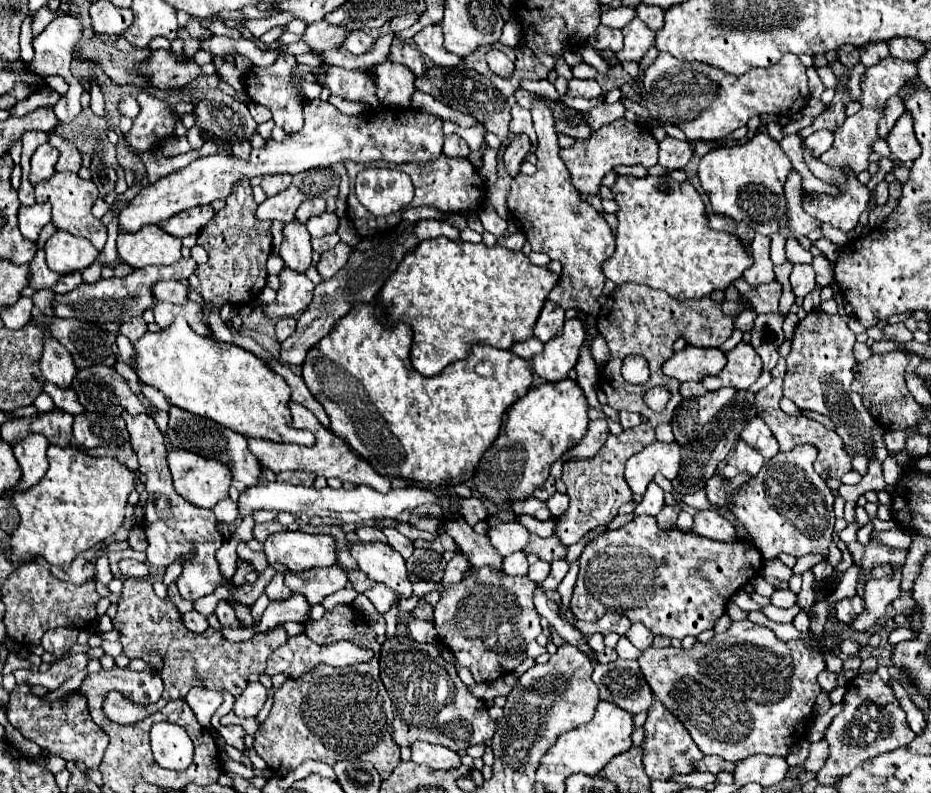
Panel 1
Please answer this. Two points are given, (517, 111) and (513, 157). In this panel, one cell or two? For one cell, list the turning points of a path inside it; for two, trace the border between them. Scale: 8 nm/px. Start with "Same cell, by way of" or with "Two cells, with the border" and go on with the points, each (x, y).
Two cells, with the border (506, 150), (511, 146), (511, 143), (514, 143), (515, 139), (518, 139), (521, 135), (528, 135), (532, 145), (523, 162)

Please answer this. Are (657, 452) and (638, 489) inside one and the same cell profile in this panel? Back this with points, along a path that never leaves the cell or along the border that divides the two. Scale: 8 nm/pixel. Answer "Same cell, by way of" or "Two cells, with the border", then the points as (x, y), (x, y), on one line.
Same cell, by way of (640, 468)

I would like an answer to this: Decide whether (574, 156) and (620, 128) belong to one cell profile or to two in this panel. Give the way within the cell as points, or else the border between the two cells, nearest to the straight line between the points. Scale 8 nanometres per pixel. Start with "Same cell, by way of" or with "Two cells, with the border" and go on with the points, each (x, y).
Same cell, by way of (585, 160)

